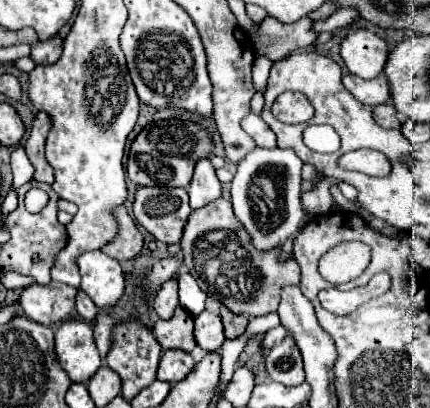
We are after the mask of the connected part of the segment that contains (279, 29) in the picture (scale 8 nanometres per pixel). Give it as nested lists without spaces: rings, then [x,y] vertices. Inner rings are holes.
[[[268,16],[258,26],[258,38],[264,46],[256,46],[262,56],[276,62],[284,56],[292,54],[294,50],[312,46],[318,38],[318,34],[312,30],[312,20],[302,18],[294,24],[282,24],[276,18]]]

